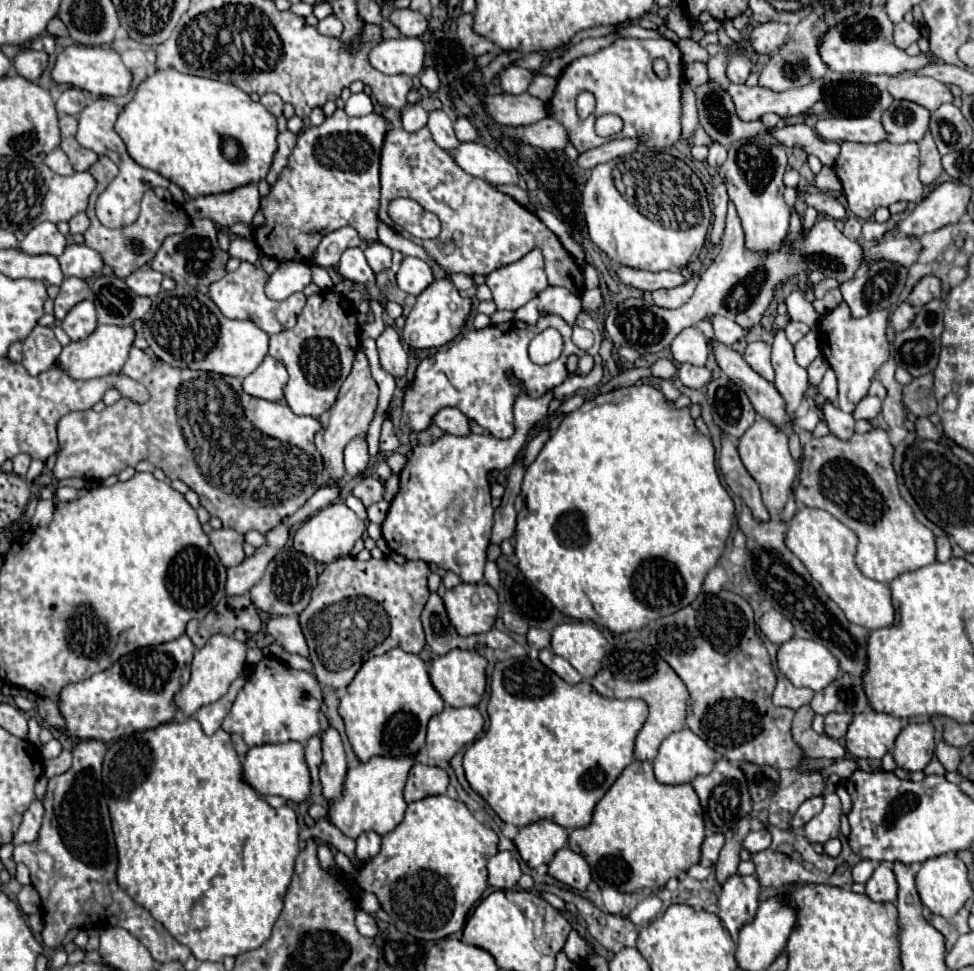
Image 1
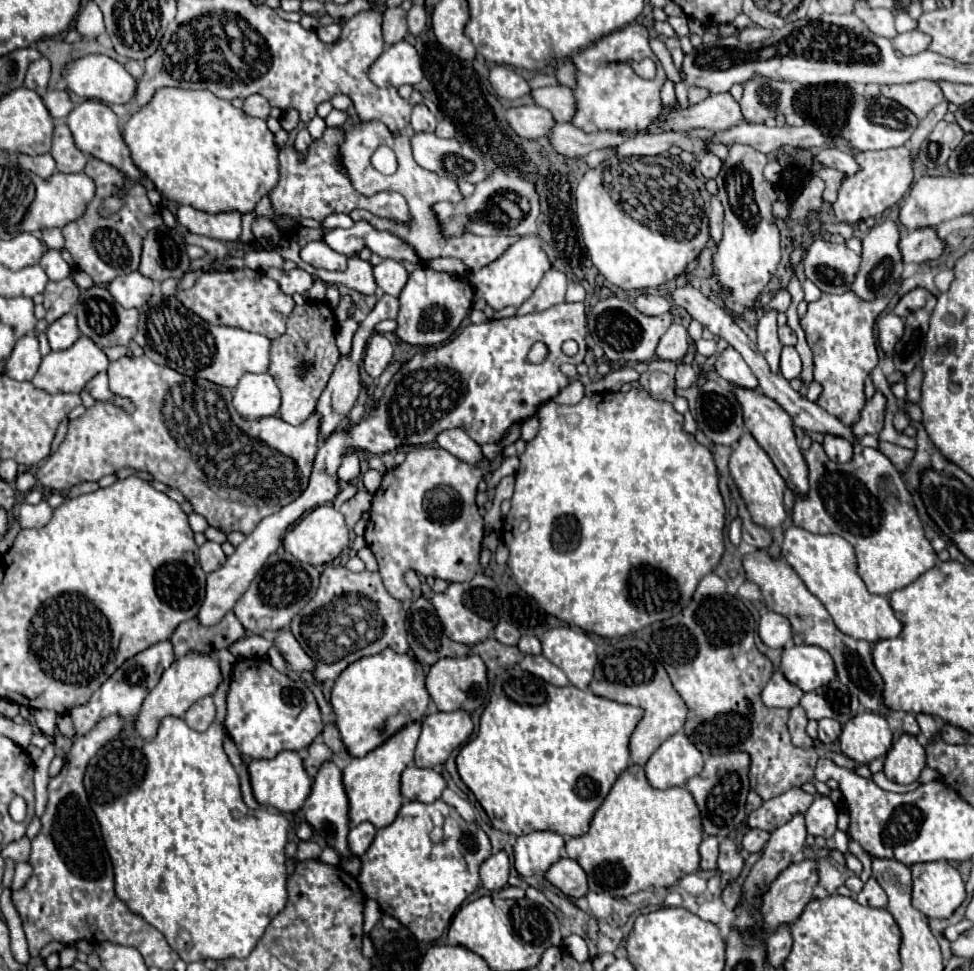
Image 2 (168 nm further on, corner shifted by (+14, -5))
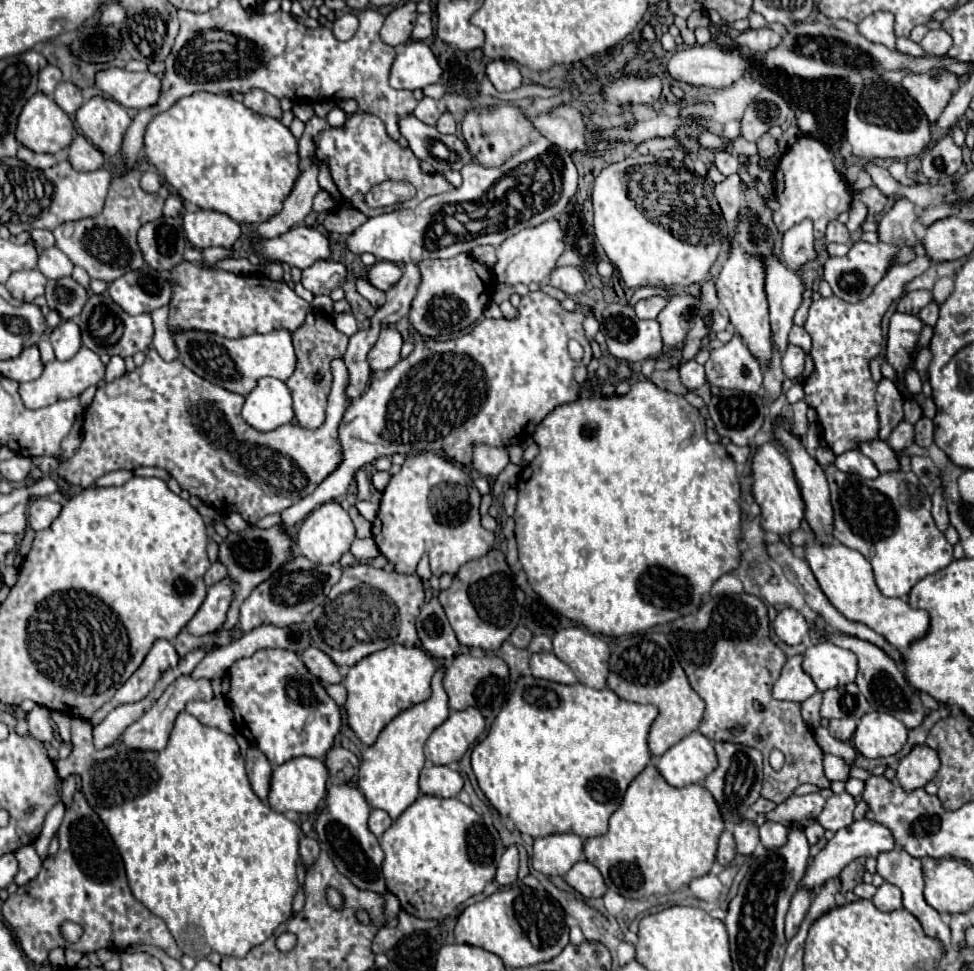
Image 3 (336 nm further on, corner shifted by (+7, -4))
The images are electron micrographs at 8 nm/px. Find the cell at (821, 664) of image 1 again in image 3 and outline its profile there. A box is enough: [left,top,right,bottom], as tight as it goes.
[803,642,857,690]

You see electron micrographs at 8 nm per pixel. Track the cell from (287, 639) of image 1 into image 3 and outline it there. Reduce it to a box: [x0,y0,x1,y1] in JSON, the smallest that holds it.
[303,648,343,684]

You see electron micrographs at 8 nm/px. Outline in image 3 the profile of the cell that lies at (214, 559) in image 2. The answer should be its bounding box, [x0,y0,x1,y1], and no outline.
[205,562,227,586]

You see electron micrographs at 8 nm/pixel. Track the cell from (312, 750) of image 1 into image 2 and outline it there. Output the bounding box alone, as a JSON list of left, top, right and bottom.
[304,741,332,777]

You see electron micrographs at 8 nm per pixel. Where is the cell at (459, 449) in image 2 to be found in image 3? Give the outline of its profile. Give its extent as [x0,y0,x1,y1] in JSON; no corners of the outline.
[473,446,509,476]

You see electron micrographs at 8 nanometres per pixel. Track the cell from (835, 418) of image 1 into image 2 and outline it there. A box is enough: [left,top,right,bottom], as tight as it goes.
[824,435,852,461]

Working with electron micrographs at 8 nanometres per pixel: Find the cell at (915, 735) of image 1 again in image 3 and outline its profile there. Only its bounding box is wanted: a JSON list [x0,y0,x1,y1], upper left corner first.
[897,746,939,792]

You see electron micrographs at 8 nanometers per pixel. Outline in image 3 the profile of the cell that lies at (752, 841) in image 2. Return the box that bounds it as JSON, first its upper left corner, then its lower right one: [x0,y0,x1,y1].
[759,822,789,848]

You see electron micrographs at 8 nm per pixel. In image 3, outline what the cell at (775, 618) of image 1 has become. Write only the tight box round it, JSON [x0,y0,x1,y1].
[775,608,811,646]

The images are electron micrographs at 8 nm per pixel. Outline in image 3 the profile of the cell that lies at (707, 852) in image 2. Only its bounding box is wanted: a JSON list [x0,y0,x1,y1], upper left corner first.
[717,830,735,866]

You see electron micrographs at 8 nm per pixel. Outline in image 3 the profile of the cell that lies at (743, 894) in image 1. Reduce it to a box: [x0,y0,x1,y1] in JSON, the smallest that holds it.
[733,820,759,854]

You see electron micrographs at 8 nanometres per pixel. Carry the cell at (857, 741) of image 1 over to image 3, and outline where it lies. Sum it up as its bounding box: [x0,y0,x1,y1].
[853,712,907,758]

